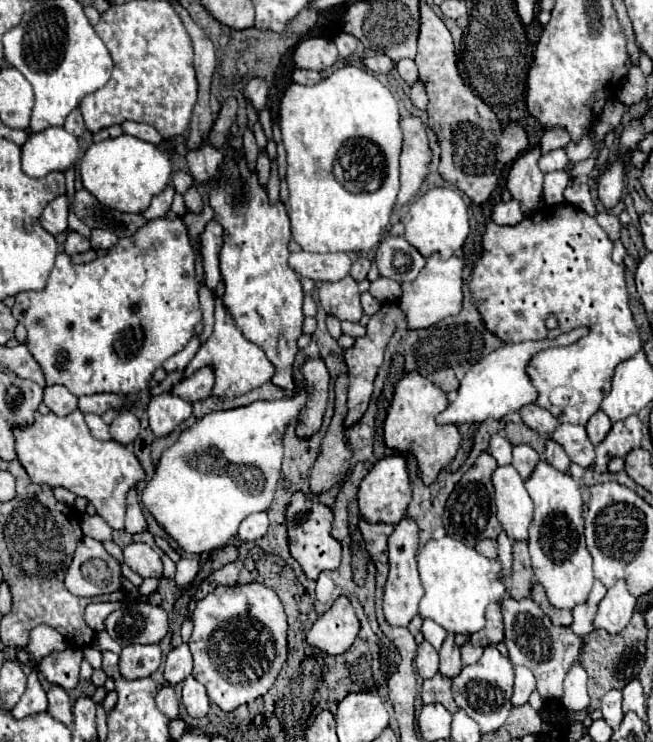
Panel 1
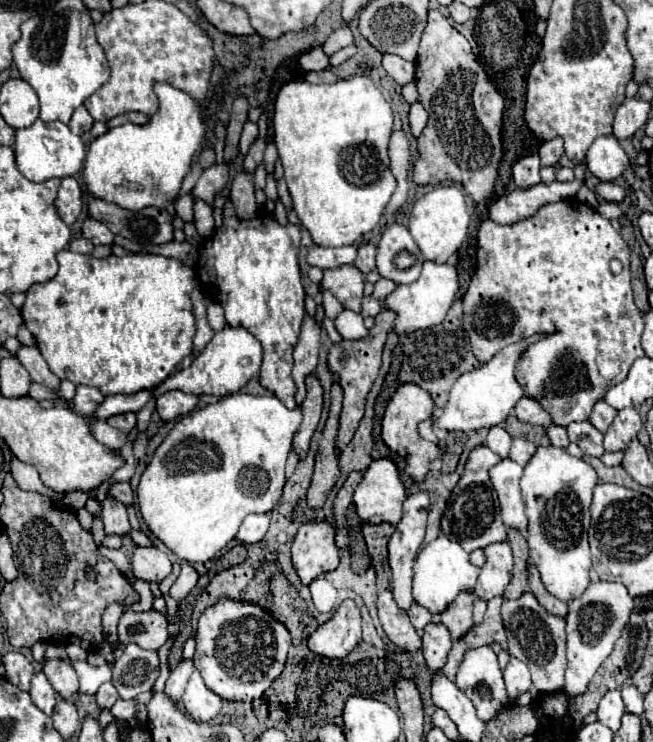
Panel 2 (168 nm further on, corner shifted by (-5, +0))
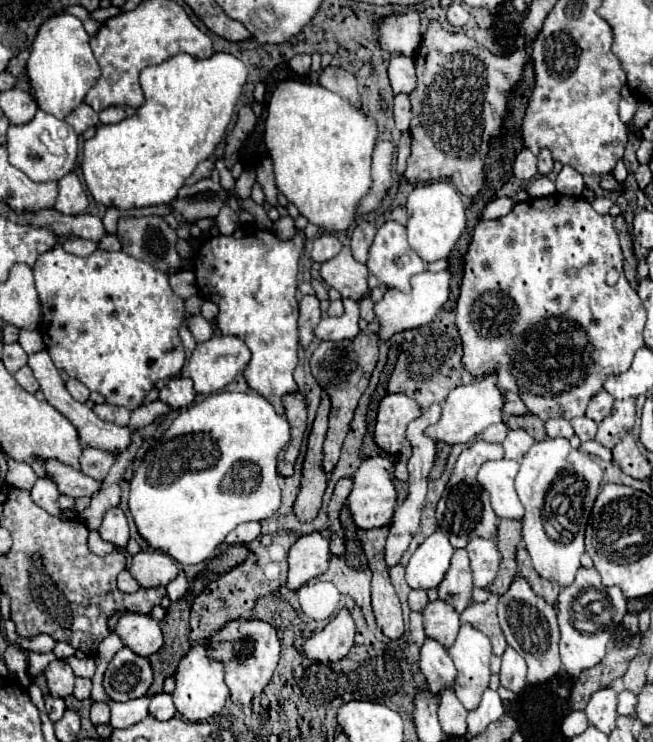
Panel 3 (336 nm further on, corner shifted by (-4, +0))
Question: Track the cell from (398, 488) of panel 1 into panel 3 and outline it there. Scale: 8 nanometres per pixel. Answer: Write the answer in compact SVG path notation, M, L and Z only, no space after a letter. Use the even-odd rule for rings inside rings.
M369 457L361 463L357 475L353 475L353 489L347 497L353 521L361 529L375 529L389 525L395 513L395 503L397 503L397 491L391 481L391 465L393 461L387 457Z

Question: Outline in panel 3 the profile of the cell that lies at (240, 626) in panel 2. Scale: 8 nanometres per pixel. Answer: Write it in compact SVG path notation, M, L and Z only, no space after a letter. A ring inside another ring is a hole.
M233 619L207 637L209 659L223 663L225 685L233 703L249 703L261 695L279 661L279 637L273 625L259 619Z

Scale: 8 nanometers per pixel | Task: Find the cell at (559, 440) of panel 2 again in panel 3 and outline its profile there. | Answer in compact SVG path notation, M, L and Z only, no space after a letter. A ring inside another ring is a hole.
M549 419L545 421L545 429L547 429L547 435L549 437L565 437L565 439L571 439L575 433L573 433L573 427L569 425L567 419Z

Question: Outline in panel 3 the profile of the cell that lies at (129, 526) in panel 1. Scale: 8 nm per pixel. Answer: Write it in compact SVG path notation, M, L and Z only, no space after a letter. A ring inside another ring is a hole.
M47 461L45 467L47 467L47 477L57 483L59 491L73 499L79 499L85 495L91 497L103 485L101 481L95 481L93 477L89 477L73 467L67 467L63 463L57 463L57 461Z

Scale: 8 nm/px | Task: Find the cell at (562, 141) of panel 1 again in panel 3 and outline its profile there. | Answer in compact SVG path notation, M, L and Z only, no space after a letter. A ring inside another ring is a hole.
M541 149L541 153L537 155L537 161L539 161L539 173L541 175L547 175L553 171L553 157L551 157L549 149Z

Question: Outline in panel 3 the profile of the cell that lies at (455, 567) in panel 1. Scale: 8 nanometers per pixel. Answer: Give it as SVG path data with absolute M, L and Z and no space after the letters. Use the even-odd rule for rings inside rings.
M437 531L427 537L407 565L407 583L411 589L435 589L449 571L449 563L455 549L445 533Z

